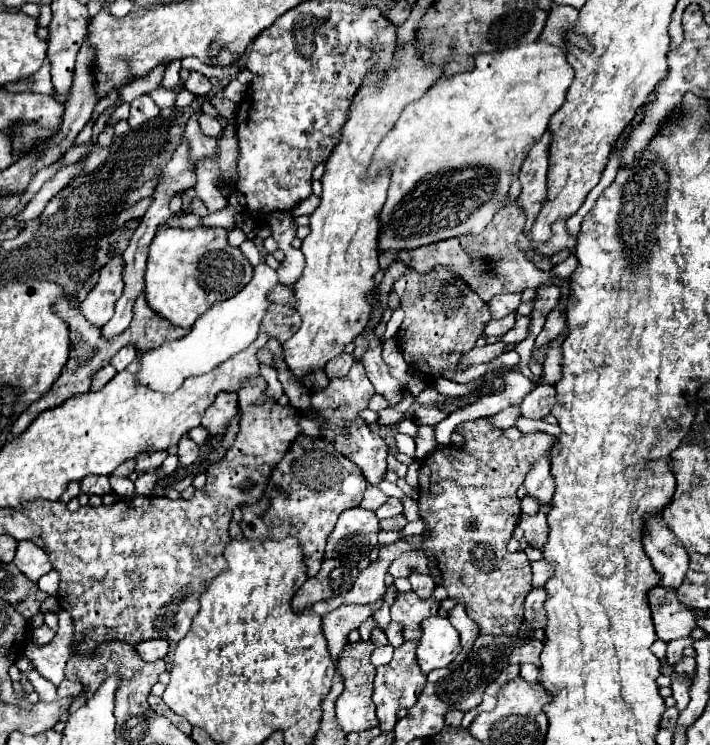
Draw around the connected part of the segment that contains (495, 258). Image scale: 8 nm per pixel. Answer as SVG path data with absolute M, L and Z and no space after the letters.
M504 199L504 207L500 207L500 213L496 213L496 219L488 223L488 227L480 235L464 235L464 239L444 239L438 243L430 243L412 251L400 251L396 255L396 261L404 263L408 269L426 275L436 269L436 265L446 267L448 271L454 271L454 275L460 275L464 283L484 301L490 303L494 295L502 293L522 293L524 289L538 289L552 276L569 278L578 266L576 256L572 253L568 259L559 263L552 271L545 272L536 269L518 247L518 237L524 229L526 215L522 207L518 205L518 199Z

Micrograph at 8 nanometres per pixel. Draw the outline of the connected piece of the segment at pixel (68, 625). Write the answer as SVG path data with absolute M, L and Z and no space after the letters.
M60 611L58 633L54 635L54 639L44 647L36 647L34 643L28 643L24 649L24 653L30 657L38 673L48 681L52 681L54 685L60 685L64 679L64 667L70 657L68 647L72 643L72 633L74 633L74 625L70 615L66 611Z

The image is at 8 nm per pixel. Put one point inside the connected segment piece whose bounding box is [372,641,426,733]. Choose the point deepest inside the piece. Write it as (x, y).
(398, 684)

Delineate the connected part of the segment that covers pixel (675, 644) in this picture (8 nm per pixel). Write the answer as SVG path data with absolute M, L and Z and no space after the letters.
M690 636L670 641L667 644L666 659L670 663L678 663L682 659L682 649L693 642L694 640Z

